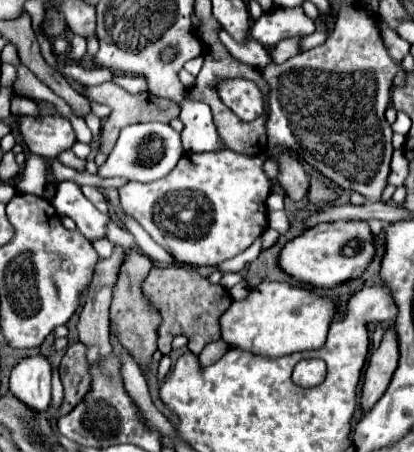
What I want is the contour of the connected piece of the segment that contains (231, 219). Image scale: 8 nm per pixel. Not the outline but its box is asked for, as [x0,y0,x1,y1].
[120,149,270,265]

